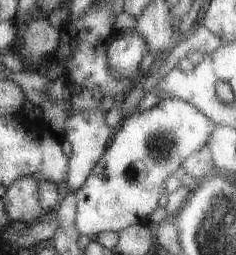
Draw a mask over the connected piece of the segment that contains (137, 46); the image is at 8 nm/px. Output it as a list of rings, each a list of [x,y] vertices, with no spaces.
[[[137,31],[115,32],[108,35],[106,44],[107,66],[111,74],[123,78],[139,73],[140,58],[147,52],[142,35]]]

